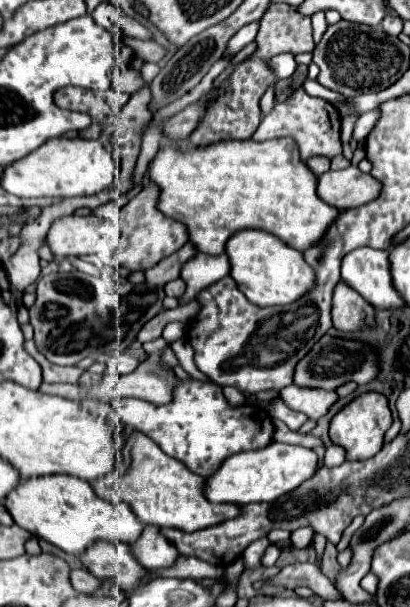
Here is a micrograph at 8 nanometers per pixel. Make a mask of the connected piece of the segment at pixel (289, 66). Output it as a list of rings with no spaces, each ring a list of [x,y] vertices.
[[[280,53],[280,55],[270,59],[270,67],[278,75],[278,79],[286,79],[286,77],[290,77],[296,71],[294,55],[292,53]]]

